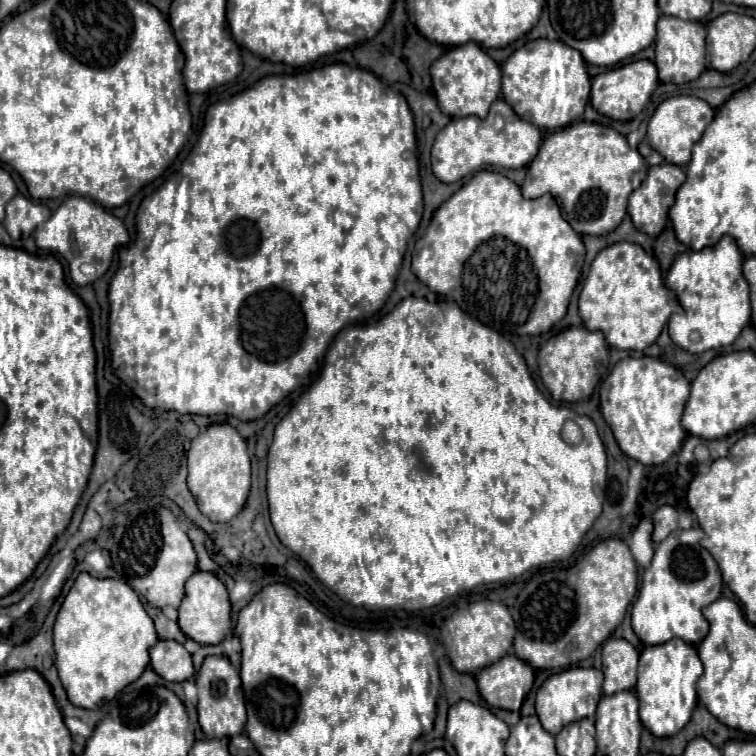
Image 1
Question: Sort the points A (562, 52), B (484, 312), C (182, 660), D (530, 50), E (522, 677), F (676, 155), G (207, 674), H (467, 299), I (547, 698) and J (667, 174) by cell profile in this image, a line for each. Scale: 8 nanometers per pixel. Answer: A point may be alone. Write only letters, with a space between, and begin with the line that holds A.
A D
B H
C
E
F
G
I
J

